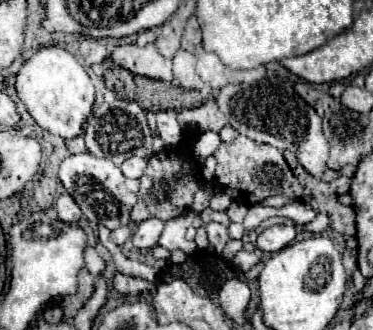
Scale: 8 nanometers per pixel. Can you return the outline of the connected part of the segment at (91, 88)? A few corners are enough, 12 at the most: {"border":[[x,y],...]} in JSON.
{"border":[[78,40],[32,54],[16,92],[44,130],[84,137],[120,100]]}

